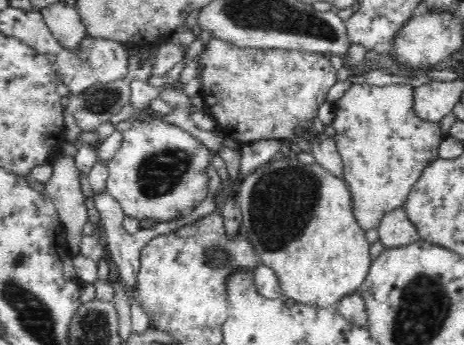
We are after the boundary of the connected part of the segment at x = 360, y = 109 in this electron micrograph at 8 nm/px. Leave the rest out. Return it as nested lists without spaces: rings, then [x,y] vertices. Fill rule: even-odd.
[[[353,84],[333,104],[335,118],[330,124],[335,130],[334,143],[342,158],[344,180],[353,196],[355,219],[364,231],[378,228],[380,220],[391,209],[407,200],[426,166],[438,158],[439,142],[445,138],[441,123],[421,119],[414,111],[414,87],[407,84],[376,86]]]

